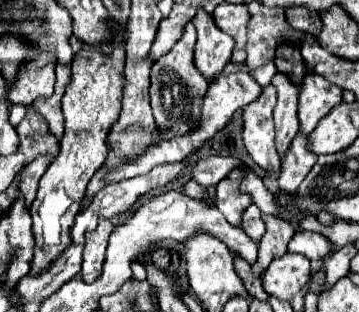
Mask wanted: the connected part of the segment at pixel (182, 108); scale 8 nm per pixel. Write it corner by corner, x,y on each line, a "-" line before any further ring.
188,22
184,26
182,38
174,44
174,48
168,54
158,58
150,70
152,112
156,118
156,126
160,130
170,132
168,138
174,134
186,134
190,128
198,124
200,118
200,104
206,94
208,80
204,80
200,70
196,70
194,66
194,44
196,44
196,30
192,22

